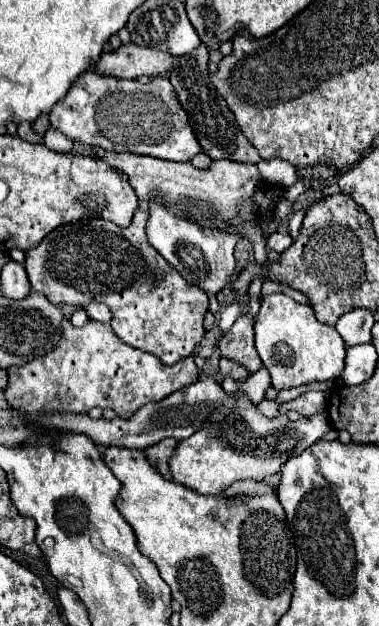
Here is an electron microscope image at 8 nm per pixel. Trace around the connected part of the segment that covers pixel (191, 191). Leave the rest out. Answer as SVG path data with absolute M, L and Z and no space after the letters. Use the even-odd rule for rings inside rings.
M93 148L93 152L95 158L105 160L105 164L109 164L113 170L127 174L129 184L133 186L139 200L159 200L159 204L165 204L167 208L171 208L171 212L177 212L179 216L199 222L201 226L227 232L233 232L233 224L245 222L241 220L237 206L239 202L255 194L255 188L261 180L261 174L255 164L241 164L233 160L213 160L209 170L199 170L189 162L169 162L131 152L119 154L103 148Z

